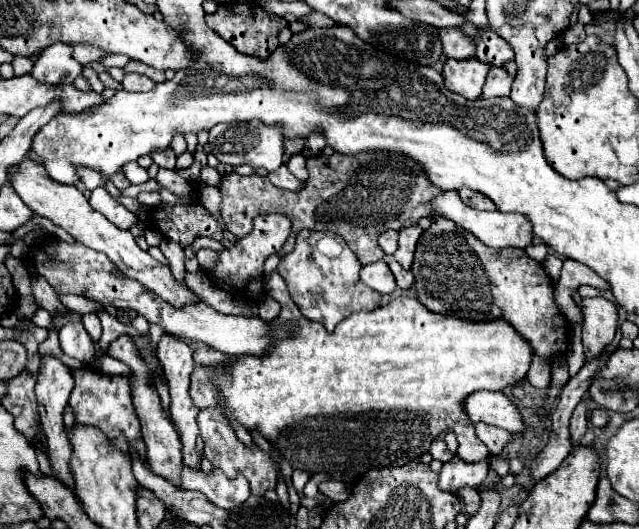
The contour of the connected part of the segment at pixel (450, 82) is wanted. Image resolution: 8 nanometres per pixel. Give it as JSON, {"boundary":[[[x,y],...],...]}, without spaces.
{"boundary":[[[447,59],[443,67],[445,85],[449,91],[459,93],[461,97],[479,99],[489,69],[491,65],[485,65],[477,59],[465,59],[465,61]]]}

